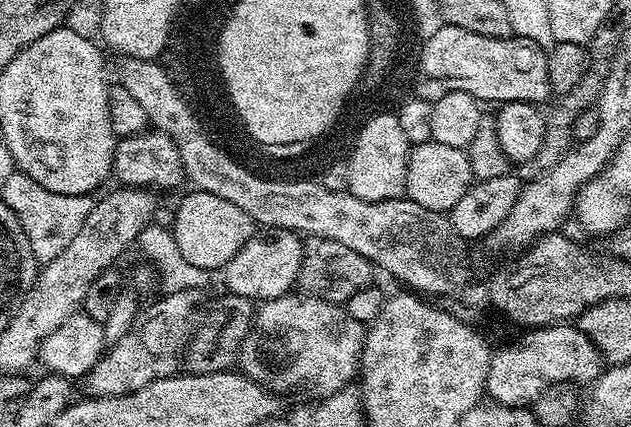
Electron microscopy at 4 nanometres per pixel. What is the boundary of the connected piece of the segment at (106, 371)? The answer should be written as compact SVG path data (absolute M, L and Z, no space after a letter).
M197 288L192 290L180 290L159 295L159 300L154 300L150 305L143 307L137 315L137 323L130 333L115 345L107 347L101 358L92 366L92 370L84 377L87 397L95 396L123 396L132 394L136 390L144 390L148 382L156 382L160 378L168 378L179 371L180 361L183 359L186 346L192 335L192 325L195 323L194 311L202 300L203 293Z

